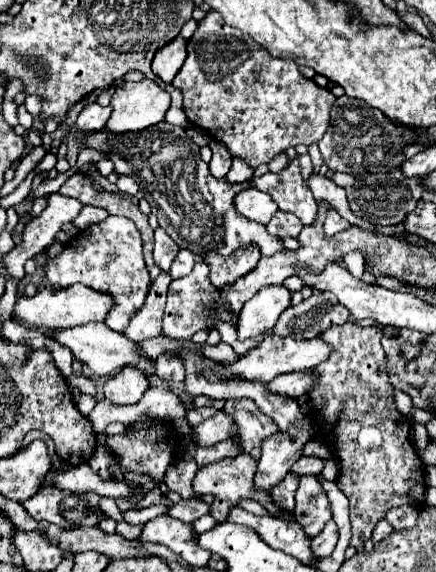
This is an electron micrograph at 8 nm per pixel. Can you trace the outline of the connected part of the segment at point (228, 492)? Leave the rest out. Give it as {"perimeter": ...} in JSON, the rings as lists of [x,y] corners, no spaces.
{"perimeter":[[[240,454],[240,456],[236,456],[236,458],[224,458],[224,460],[218,460],[218,462],[200,466],[198,472],[196,472],[196,476],[194,476],[194,480],[192,480],[192,488],[194,488],[194,492],[206,492],[206,494],[212,494],[212,496],[214,496],[210,514],[217,523],[226,521],[226,514],[228,514],[230,506],[234,506],[238,498],[258,500],[262,506],[268,508],[270,514],[278,514],[280,510],[272,504],[270,494],[268,494],[268,492],[256,492],[256,490],[252,488],[254,472],[256,472],[256,460],[252,460],[252,458],[246,456],[246,454]]]}

